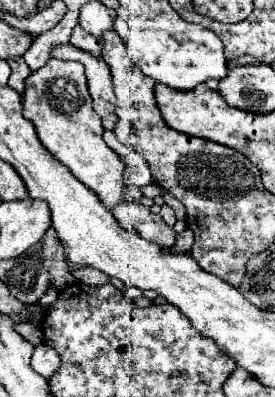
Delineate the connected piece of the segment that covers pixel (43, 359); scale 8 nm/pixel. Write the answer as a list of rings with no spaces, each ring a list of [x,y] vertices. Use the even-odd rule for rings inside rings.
[[[38,345],[34,349],[34,355],[32,355],[32,369],[36,369],[36,373],[40,373],[42,377],[50,379],[58,369],[60,369],[60,357],[58,353],[48,347],[48,345]]]

